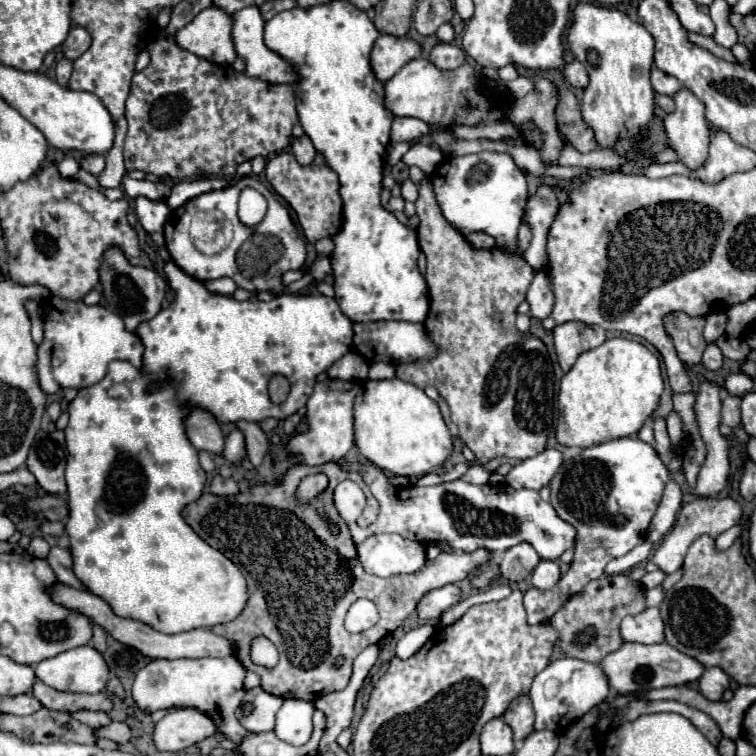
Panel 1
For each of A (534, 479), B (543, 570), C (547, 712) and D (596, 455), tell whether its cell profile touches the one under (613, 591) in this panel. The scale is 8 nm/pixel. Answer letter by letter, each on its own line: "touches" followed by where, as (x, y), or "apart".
A: apart
B: apart
C: touches (579, 659)
D: touches (575, 594)

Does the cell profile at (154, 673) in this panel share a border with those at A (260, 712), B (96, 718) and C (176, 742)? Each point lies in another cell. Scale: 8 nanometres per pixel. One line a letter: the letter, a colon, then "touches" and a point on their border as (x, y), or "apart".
A: touches (235, 714)
B: apart
C: touches (203, 713)

